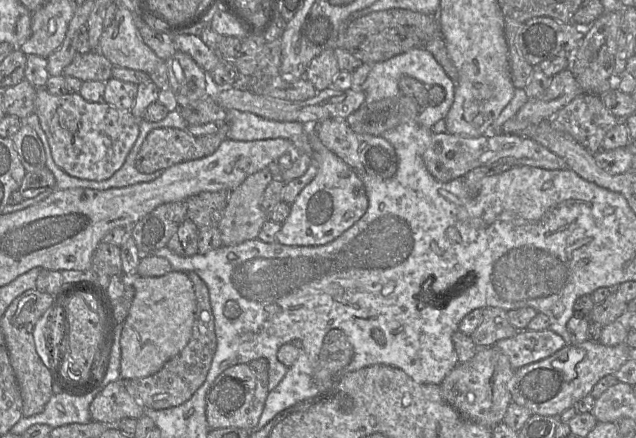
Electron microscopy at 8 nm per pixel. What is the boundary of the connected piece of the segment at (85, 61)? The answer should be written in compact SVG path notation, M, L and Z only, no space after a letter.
M98 50L79 52L66 66L63 74L81 81L106 82L112 77L113 64Z

